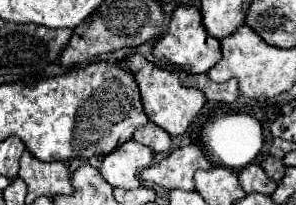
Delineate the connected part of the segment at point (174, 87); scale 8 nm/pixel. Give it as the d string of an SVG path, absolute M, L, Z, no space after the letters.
M131 54L125 60L125 66L133 72L133 76L139 84L143 108L145 108L145 114L149 116L149 120L155 122L157 126L161 126L171 136L183 136L185 130L189 128L189 124L195 120L195 116L201 112L201 108L207 102L203 98L203 92L199 92L199 88L183 86L175 72L169 72L169 70L163 70L163 68L151 64L141 54Z

